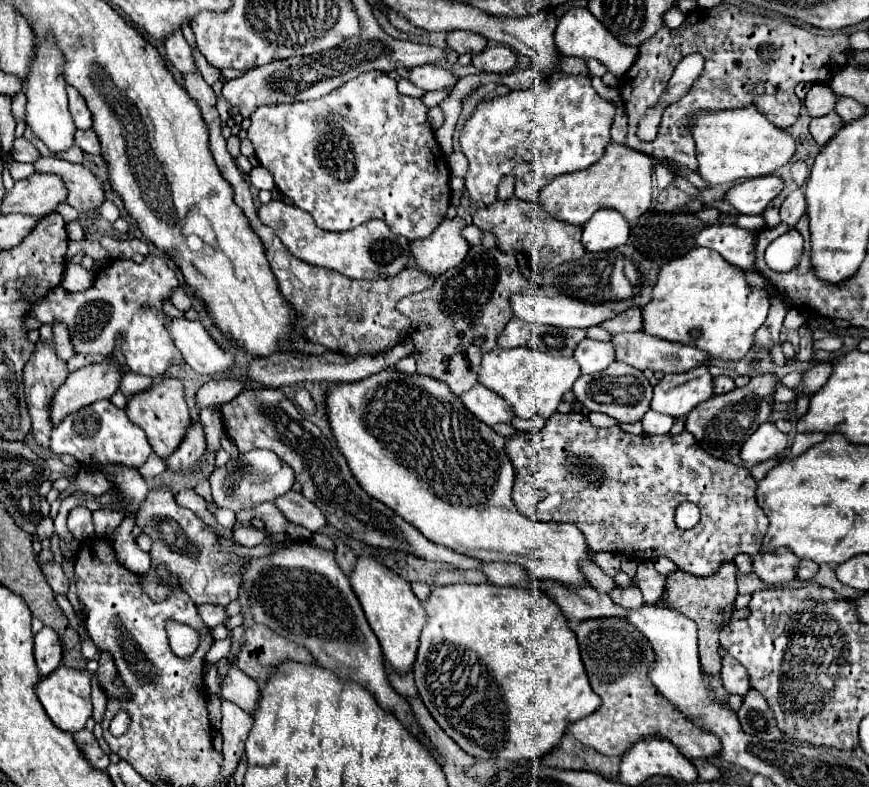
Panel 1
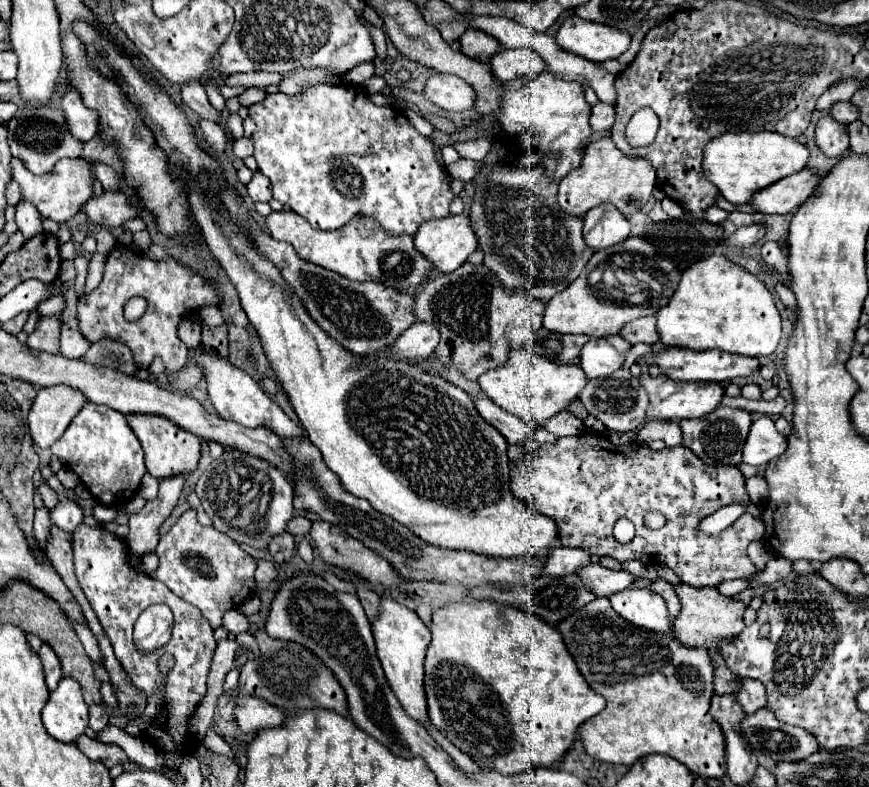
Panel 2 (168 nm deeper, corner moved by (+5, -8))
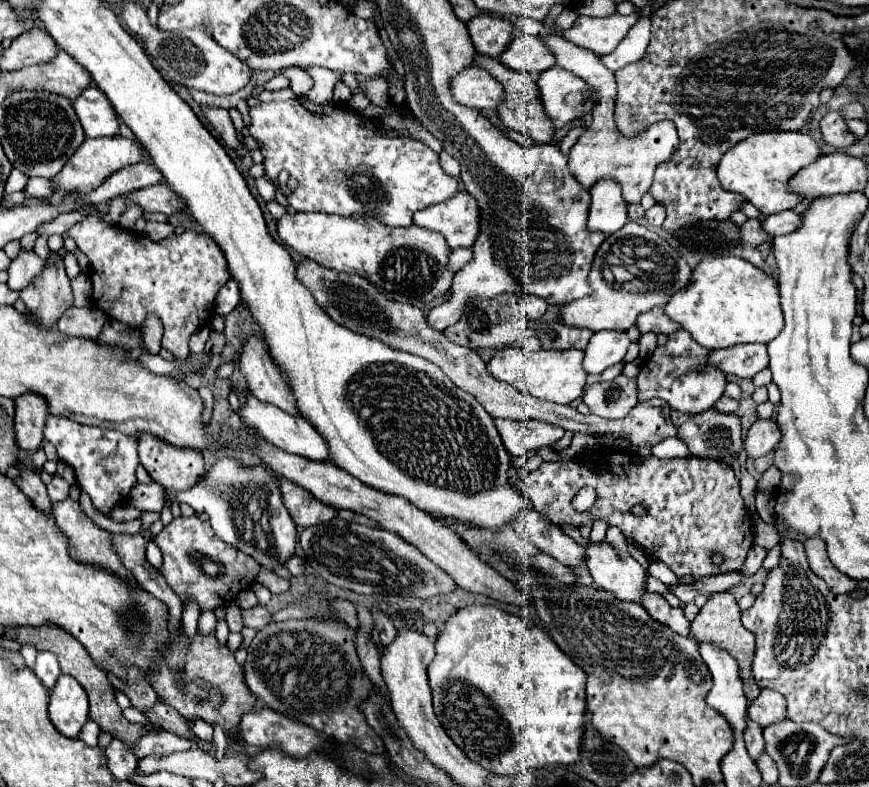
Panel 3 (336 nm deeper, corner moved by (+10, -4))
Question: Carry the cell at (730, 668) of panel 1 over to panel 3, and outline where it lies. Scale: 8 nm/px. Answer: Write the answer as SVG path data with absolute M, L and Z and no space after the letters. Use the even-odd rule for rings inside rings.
M762 690L760 696L750 702L748 706L748 716L758 722L760 726L768 726L768 724L776 724L780 720L786 718L786 700L784 696L780 696L780 692L774 690Z

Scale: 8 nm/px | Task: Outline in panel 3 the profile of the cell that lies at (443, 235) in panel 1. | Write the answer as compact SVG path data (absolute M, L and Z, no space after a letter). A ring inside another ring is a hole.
M456 192L446 202L426 206L414 214L414 224L426 230L440 232L450 250L472 246L480 232L480 208L468 192Z

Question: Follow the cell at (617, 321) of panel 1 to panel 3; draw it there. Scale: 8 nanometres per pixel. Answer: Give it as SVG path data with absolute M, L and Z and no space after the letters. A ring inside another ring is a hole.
M652 308L652 310L646 312L644 316L640 316L636 326L640 328L642 334L646 334L646 332L656 332L656 334L664 332L664 334L672 334L672 332L676 332L676 330L680 328L674 320L670 320L670 318L664 314L662 308Z

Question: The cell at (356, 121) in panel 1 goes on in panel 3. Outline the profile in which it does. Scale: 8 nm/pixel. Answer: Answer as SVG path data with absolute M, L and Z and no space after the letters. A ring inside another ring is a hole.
M292 98L292 100L286 100L286 102L272 102L272 104L260 104L256 108L250 108L250 136L254 136L258 142L262 142L262 154L264 154L264 166L266 166L266 178L268 180L276 180L280 172L288 172L292 178L298 180L298 188L294 192L288 194L288 202L294 210L298 212L326 212L326 214L340 214L340 216L380 216L378 220L388 224L390 228L394 226L410 226L412 224L412 214L416 210L422 210L430 204L436 204L436 202L442 202L442 200L448 200L450 196L456 194L458 190L458 182L456 178L450 178L450 174L446 174L442 168L440 168L440 162L438 162L438 154L434 150L430 150L426 144L418 142L418 140L412 140L412 138L406 138L406 136L400 136L400 140L392 140L390 136L382 136L378 134L378 124L376 120L372 118L362 118L358 116L356 112L350 112L346 106L342 104L326 104L326 106L316 106L312 104L310 100L304 100L304 98Z

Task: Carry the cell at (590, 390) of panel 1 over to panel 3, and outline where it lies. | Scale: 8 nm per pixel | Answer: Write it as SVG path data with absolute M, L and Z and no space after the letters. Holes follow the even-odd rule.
M622 374L610 382L596 382L588 386L584 404L590 408L592 414L600 418L624 418L638 404L636 382Z

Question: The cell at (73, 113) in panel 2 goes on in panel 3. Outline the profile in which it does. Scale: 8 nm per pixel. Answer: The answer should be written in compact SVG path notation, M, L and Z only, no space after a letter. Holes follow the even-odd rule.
M90 86L74 102L74 110L82 122L82 128L88 138L114 136L118 134L118 116L112 104L106 100L100 88Z

